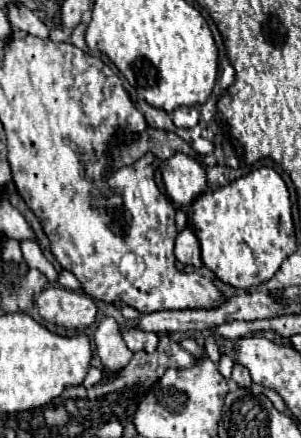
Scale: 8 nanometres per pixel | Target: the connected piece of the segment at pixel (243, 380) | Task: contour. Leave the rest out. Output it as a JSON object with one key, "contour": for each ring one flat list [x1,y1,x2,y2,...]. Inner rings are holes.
{"contour":[[235,361,235,365,233,365,233,375,231,375,231,379,233,379,235,385,239,385,239,387,249,387,249,385,251,385,251,375,249,375,247,367,243,367,243,365,237,363,237,361]]}

